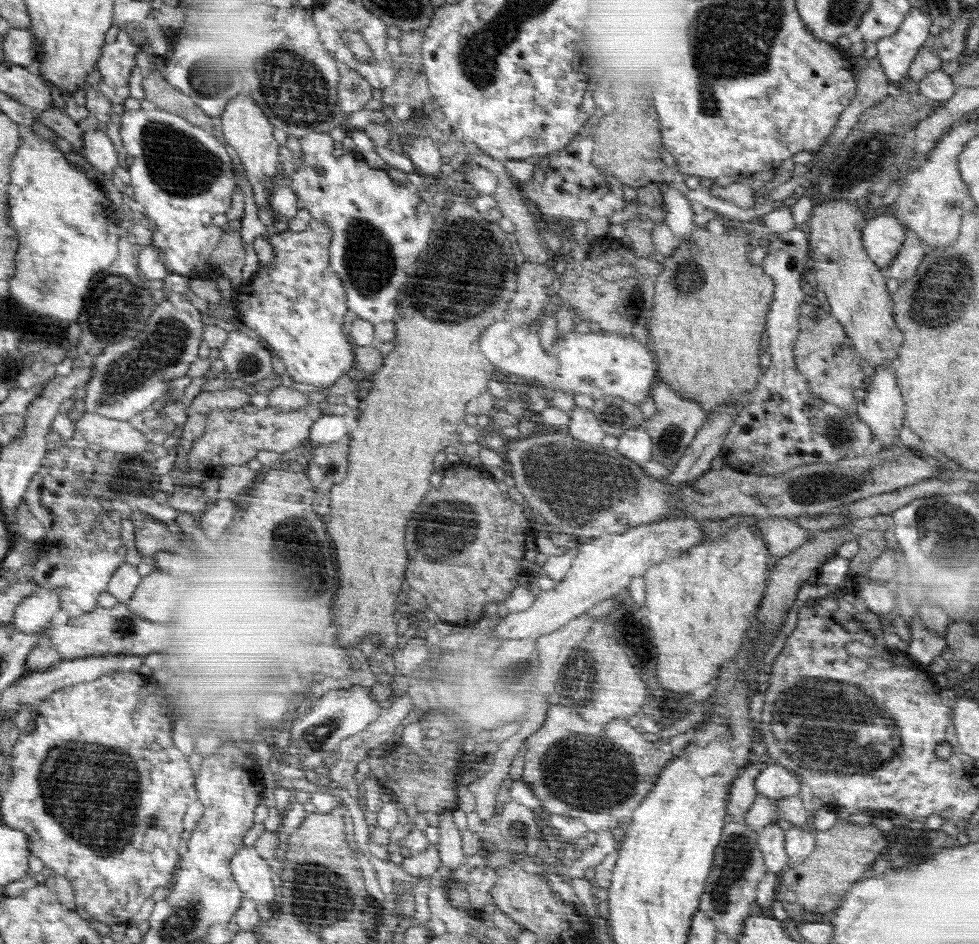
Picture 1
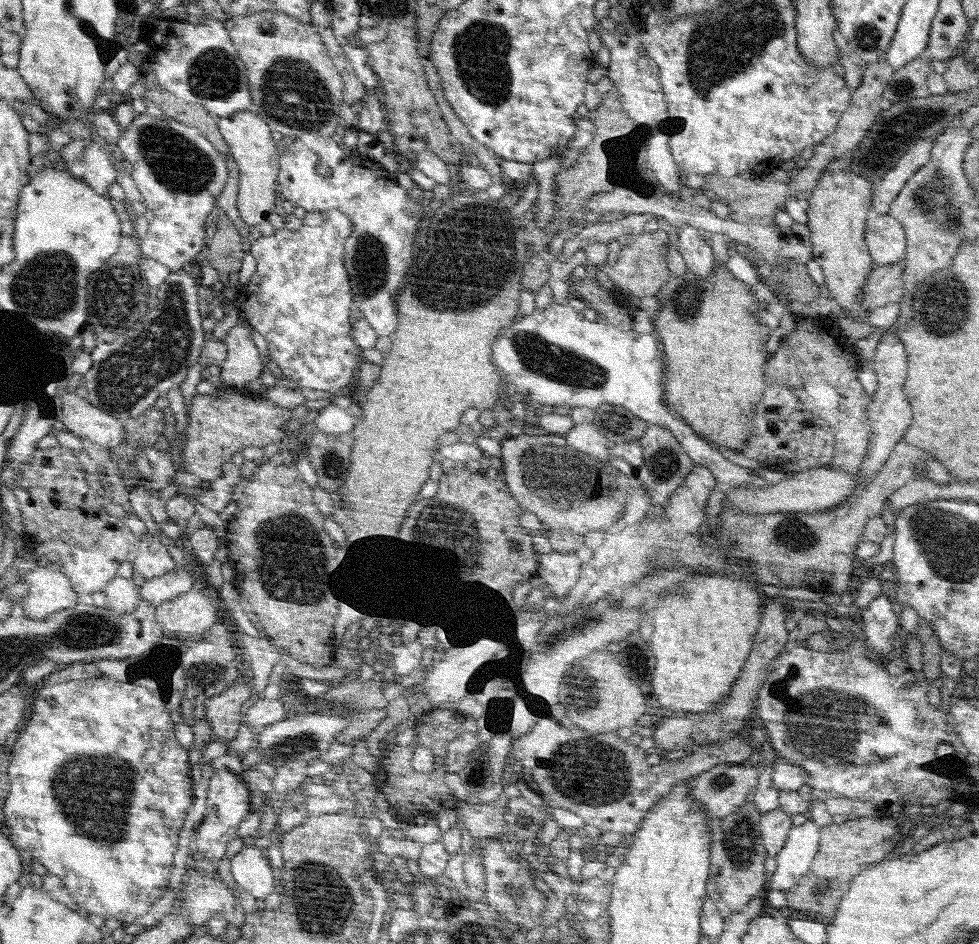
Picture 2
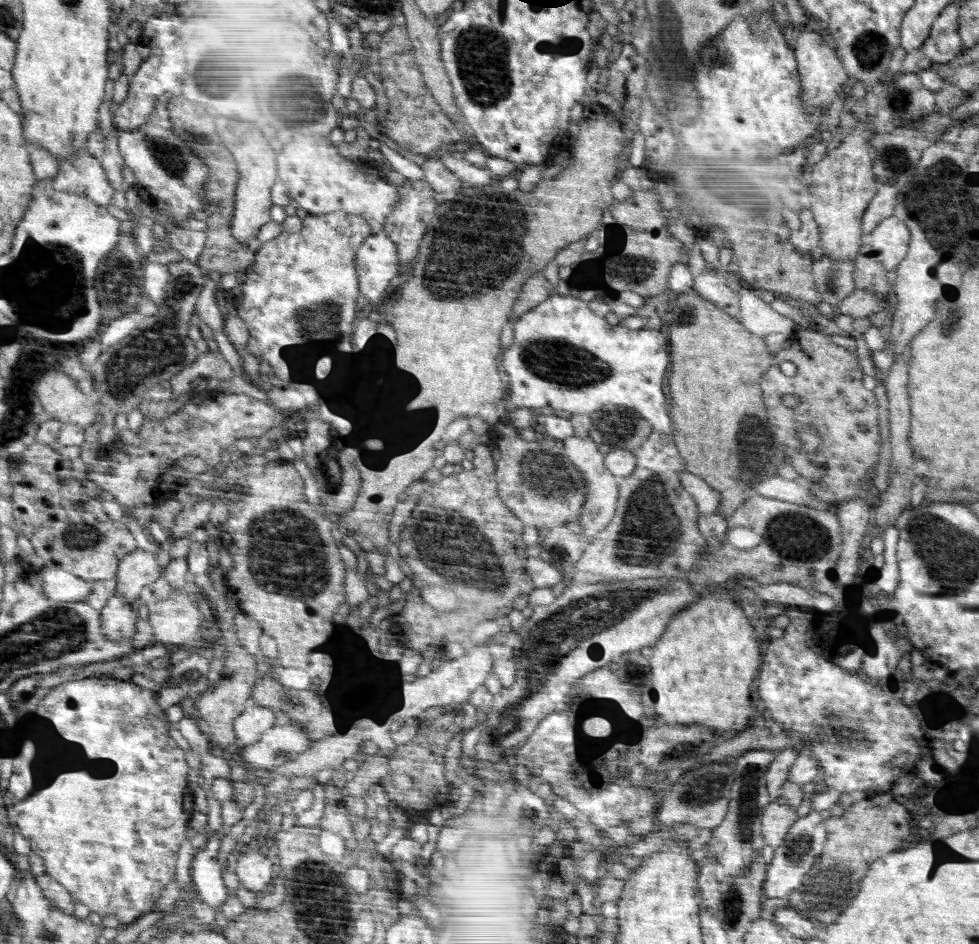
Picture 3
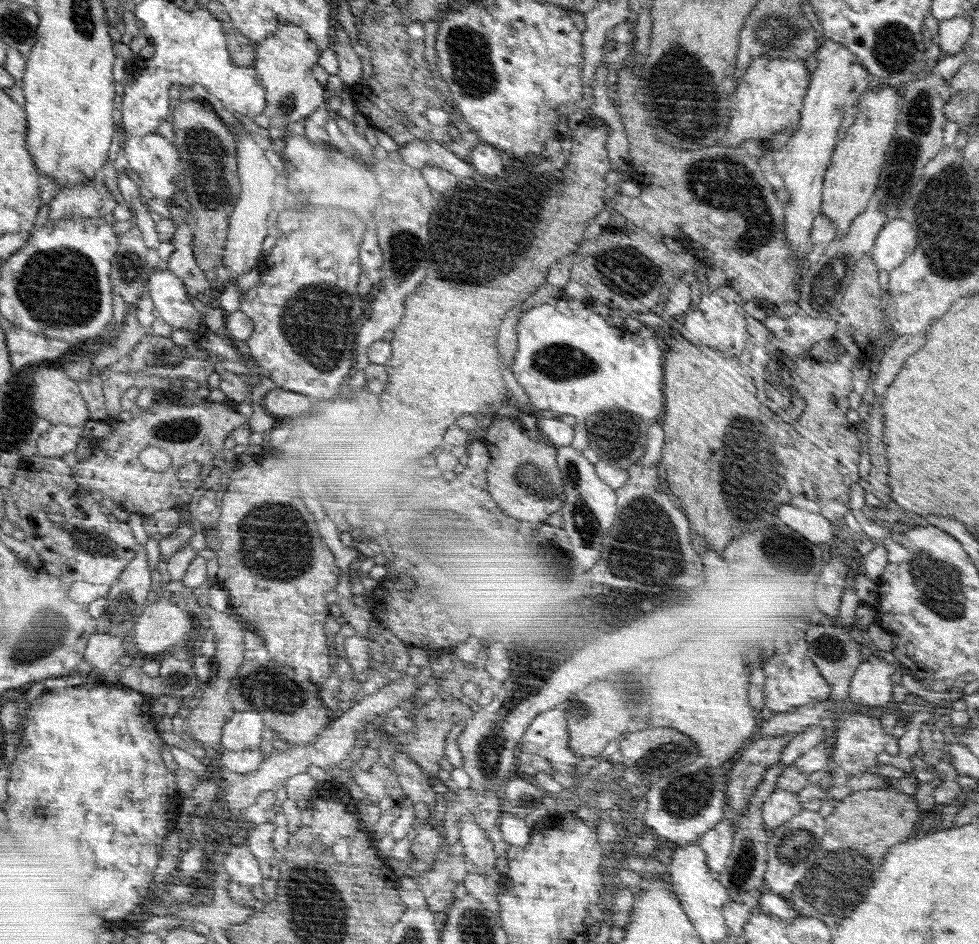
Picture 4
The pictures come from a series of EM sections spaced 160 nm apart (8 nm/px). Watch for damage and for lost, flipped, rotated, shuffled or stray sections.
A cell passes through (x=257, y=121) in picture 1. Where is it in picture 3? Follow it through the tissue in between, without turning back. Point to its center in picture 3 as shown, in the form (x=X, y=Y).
(x=257, y=163)

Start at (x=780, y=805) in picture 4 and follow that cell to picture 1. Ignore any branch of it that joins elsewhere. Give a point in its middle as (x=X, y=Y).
(x=772, y=839)

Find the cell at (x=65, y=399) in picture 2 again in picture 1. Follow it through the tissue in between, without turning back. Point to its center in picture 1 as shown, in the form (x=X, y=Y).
(x=111, y=434)

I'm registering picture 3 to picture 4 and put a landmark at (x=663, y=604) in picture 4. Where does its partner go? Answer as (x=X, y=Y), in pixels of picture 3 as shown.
(x=665, y=596)

